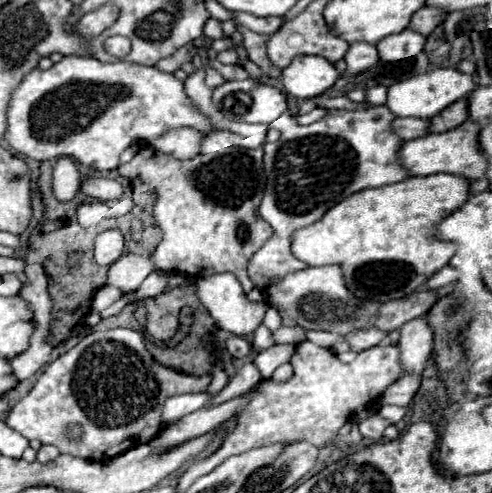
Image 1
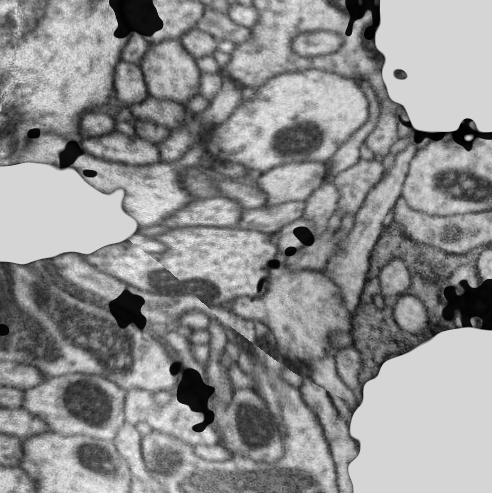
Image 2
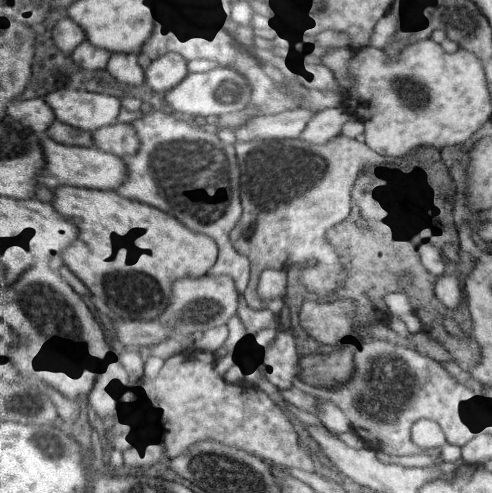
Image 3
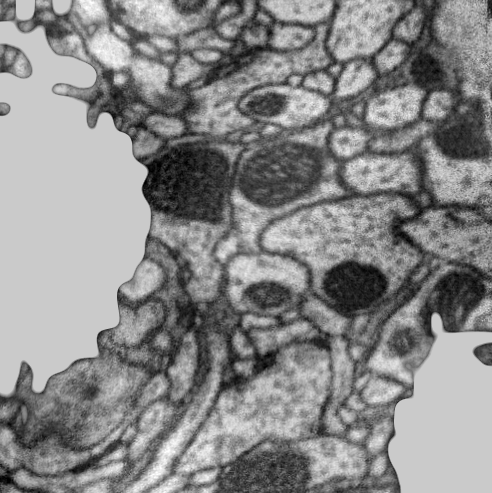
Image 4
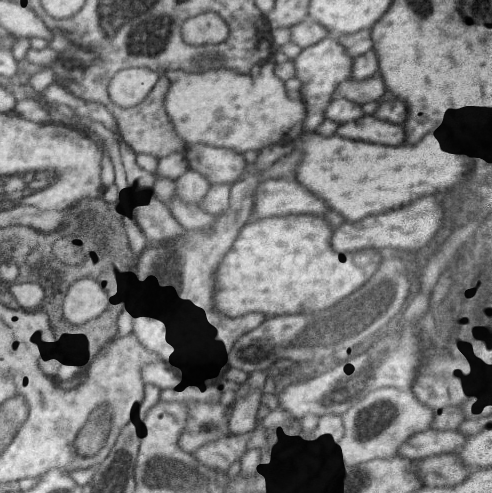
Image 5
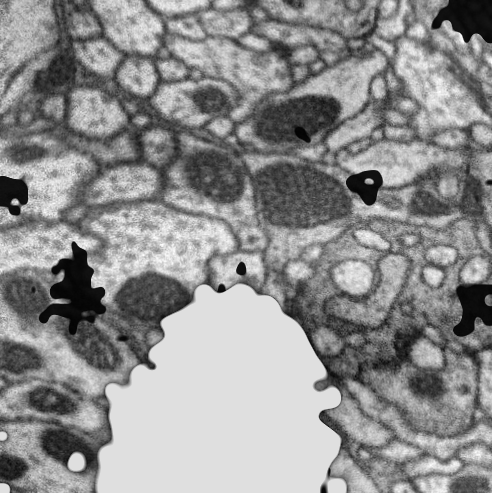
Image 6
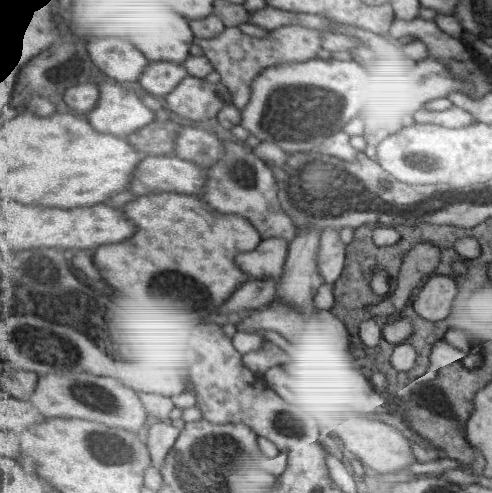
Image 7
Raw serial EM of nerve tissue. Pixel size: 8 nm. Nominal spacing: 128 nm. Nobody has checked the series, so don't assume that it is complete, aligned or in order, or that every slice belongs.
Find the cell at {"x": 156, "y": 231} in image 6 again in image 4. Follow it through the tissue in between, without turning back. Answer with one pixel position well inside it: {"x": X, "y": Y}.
{"x": 356, "y": 257}

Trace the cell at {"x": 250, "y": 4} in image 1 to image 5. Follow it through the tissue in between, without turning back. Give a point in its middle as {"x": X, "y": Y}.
{"x": 358, "y": 6}

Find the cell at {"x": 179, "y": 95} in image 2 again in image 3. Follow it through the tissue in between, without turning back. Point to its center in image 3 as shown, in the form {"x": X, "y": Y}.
{"x": 121, "y": 16}

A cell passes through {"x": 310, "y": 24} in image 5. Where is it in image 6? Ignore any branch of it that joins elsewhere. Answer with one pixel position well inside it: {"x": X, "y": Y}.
{"x": 187, "y": 27}

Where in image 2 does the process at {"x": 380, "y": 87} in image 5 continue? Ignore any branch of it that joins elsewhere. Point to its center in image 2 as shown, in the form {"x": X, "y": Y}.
{"x": 169, "y": 115}

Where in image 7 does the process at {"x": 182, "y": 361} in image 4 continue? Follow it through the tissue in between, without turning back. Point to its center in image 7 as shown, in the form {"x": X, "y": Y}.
{"x": 381, "y": 448}

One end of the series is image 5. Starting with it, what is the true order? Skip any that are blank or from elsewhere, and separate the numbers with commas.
5, 2, 7, 6, 4, 3, 1

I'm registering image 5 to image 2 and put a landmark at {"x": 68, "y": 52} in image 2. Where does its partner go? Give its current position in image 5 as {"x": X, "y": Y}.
{"x": 445, "y": 40}

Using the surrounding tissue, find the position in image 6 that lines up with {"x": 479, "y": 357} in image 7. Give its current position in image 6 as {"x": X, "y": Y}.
{"x": 490, "y": 346}

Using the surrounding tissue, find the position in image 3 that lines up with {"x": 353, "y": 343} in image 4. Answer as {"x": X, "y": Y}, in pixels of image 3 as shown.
{"x": 146, "y": 355}

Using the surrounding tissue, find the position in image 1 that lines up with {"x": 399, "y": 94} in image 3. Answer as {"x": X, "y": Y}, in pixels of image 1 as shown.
{"x": 83, "y": 106}

